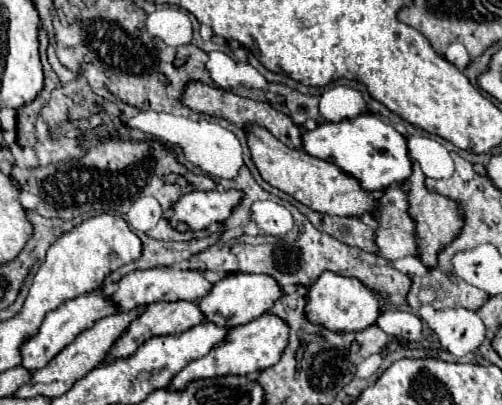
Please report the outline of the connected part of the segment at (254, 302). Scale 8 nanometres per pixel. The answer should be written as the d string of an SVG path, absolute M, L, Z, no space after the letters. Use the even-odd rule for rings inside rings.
M230 274L220 282L216 282L212 290L198 300L198 306L206 322L226 328L226 326L240 326L262 316L272 308L272 302L276 302L280 296L282 290L274 278L268 278L264 274Z

